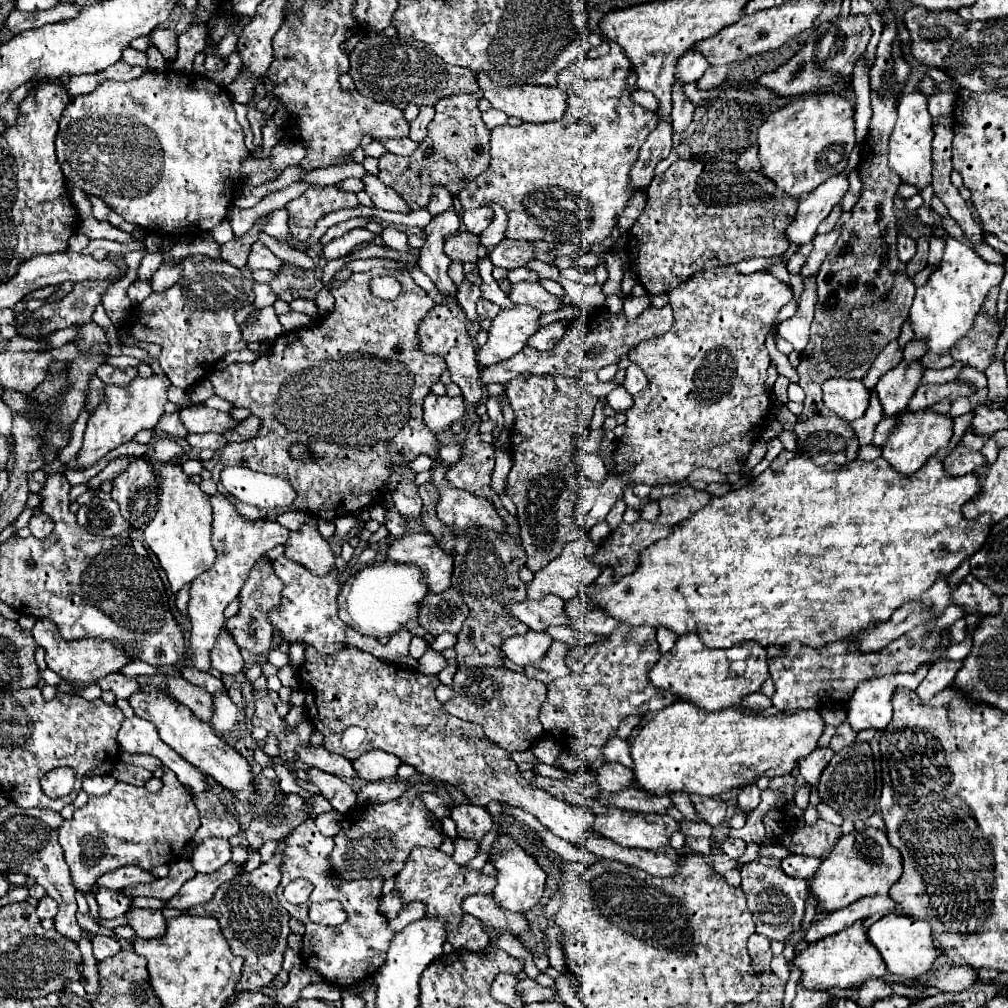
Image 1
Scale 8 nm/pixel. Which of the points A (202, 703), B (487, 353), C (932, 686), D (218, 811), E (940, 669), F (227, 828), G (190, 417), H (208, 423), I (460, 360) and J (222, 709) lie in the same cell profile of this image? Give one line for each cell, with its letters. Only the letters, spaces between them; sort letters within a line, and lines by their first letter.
A
B
C E
D F
G H
I
J

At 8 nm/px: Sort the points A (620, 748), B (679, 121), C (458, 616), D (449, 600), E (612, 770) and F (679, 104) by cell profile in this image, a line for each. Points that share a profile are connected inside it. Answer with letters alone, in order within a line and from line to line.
A
B F
C D
E

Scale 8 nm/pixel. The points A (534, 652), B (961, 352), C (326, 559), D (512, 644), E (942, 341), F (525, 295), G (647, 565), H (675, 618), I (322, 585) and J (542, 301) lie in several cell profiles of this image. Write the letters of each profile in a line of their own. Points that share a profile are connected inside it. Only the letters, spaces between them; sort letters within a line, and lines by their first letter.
A D
B
C
E
F J
G H
I

